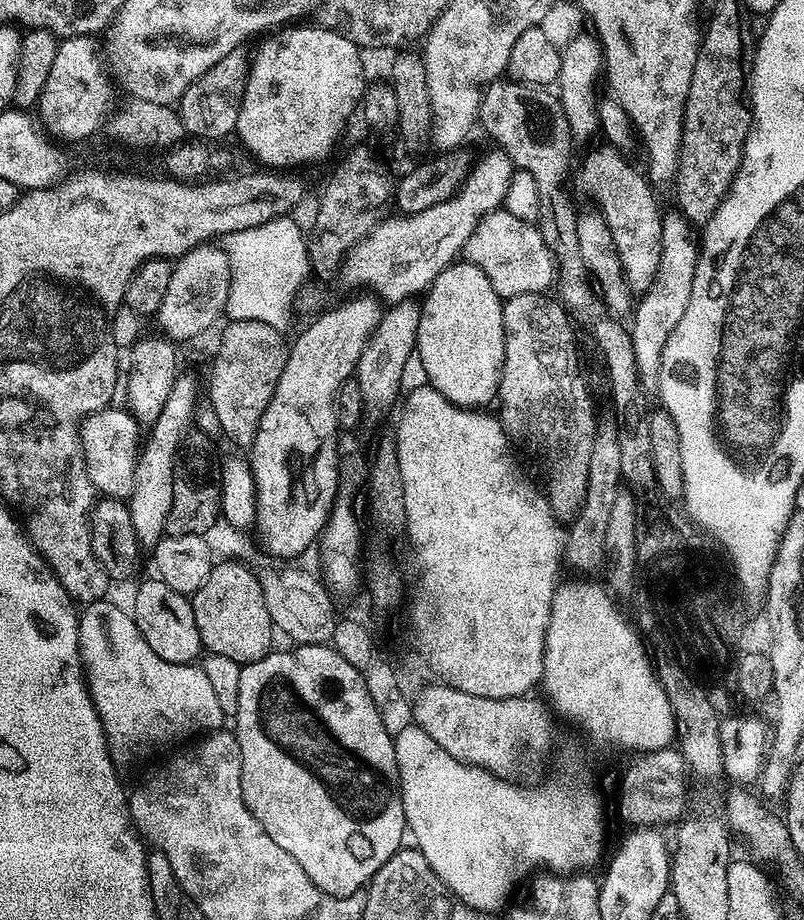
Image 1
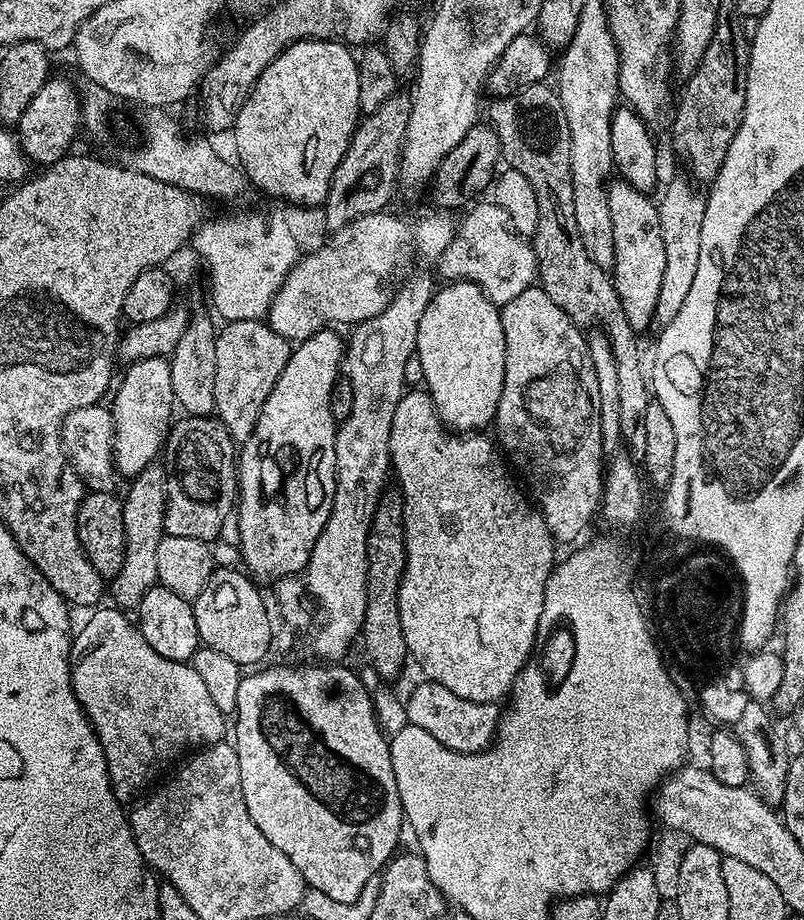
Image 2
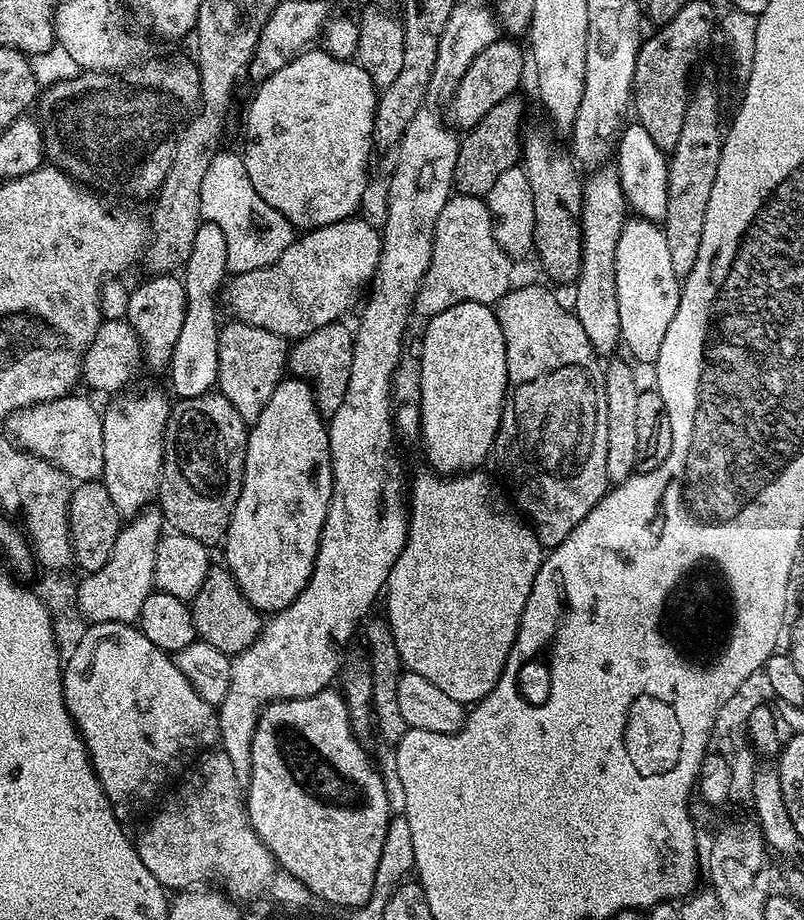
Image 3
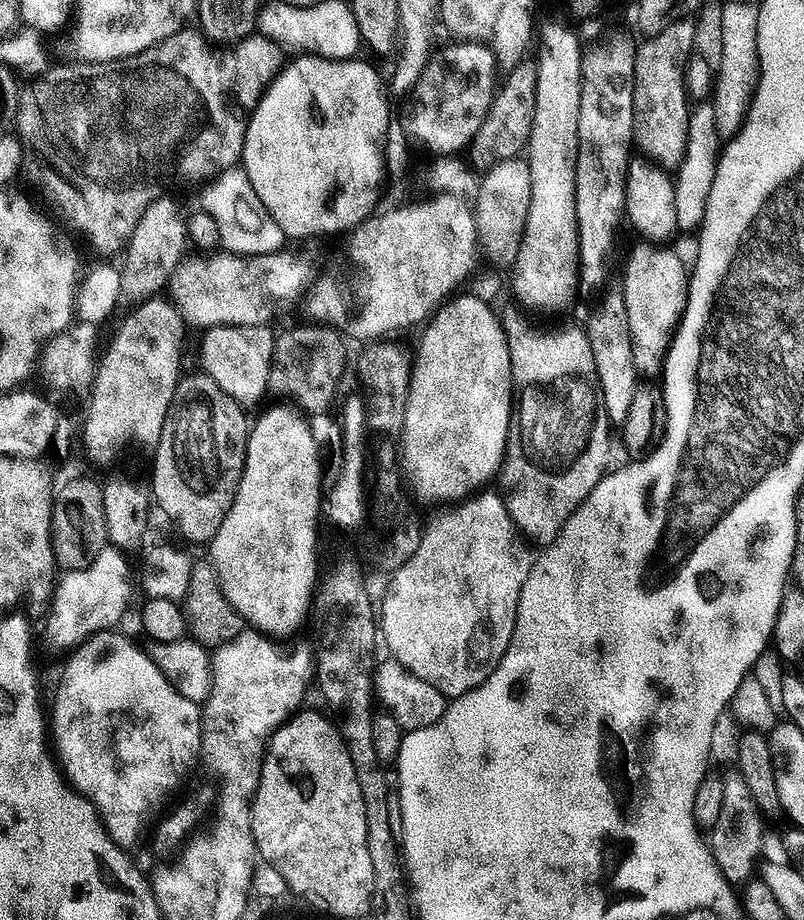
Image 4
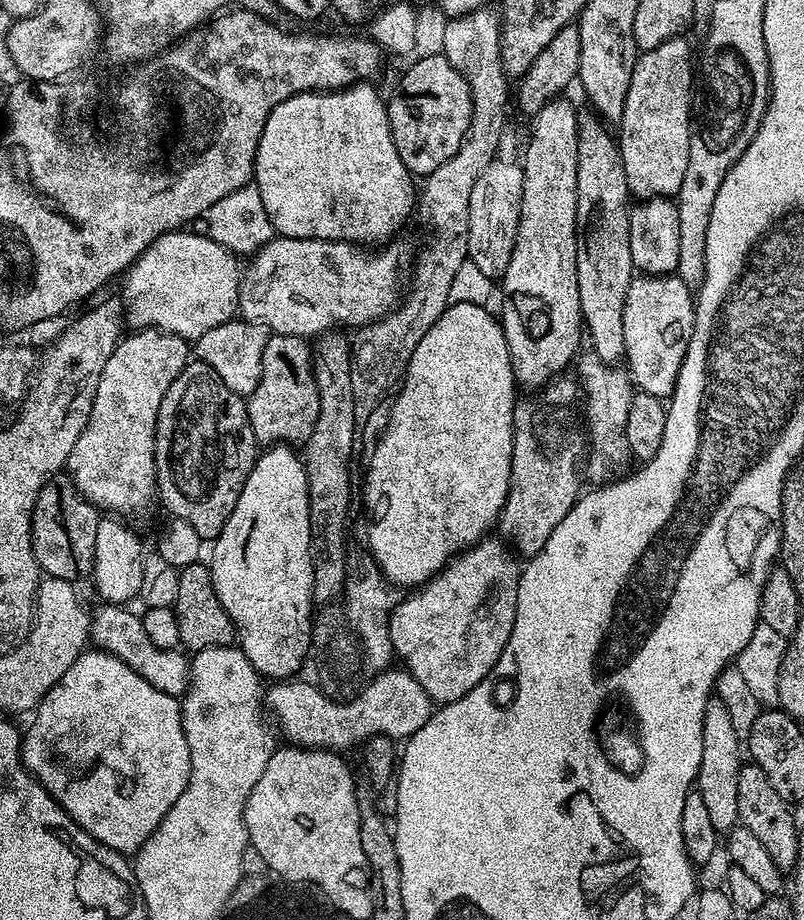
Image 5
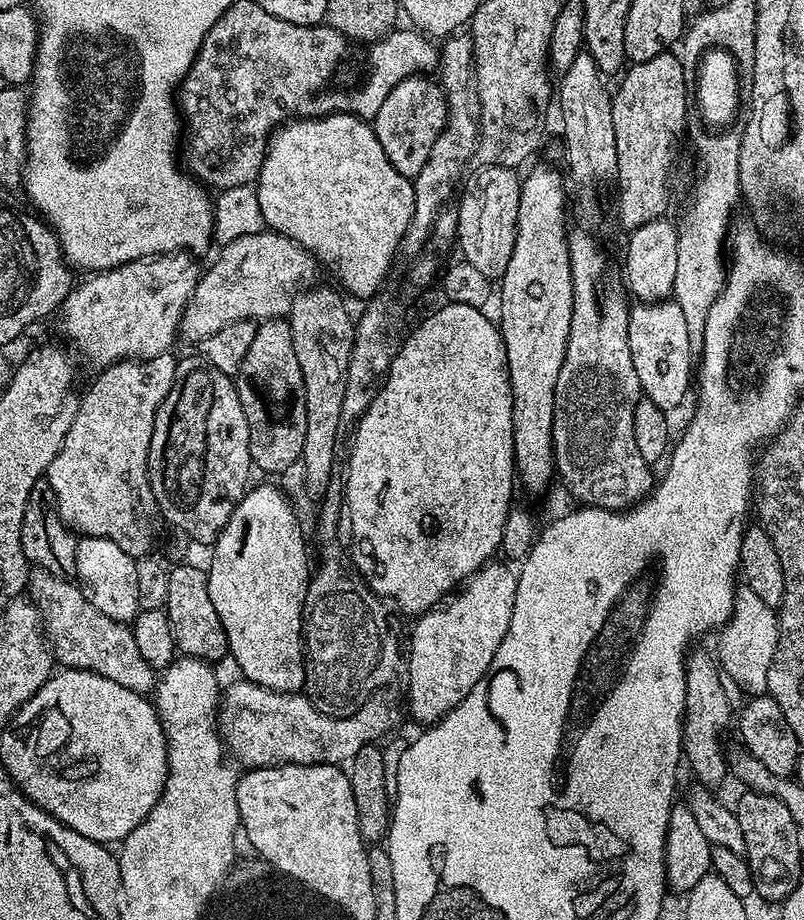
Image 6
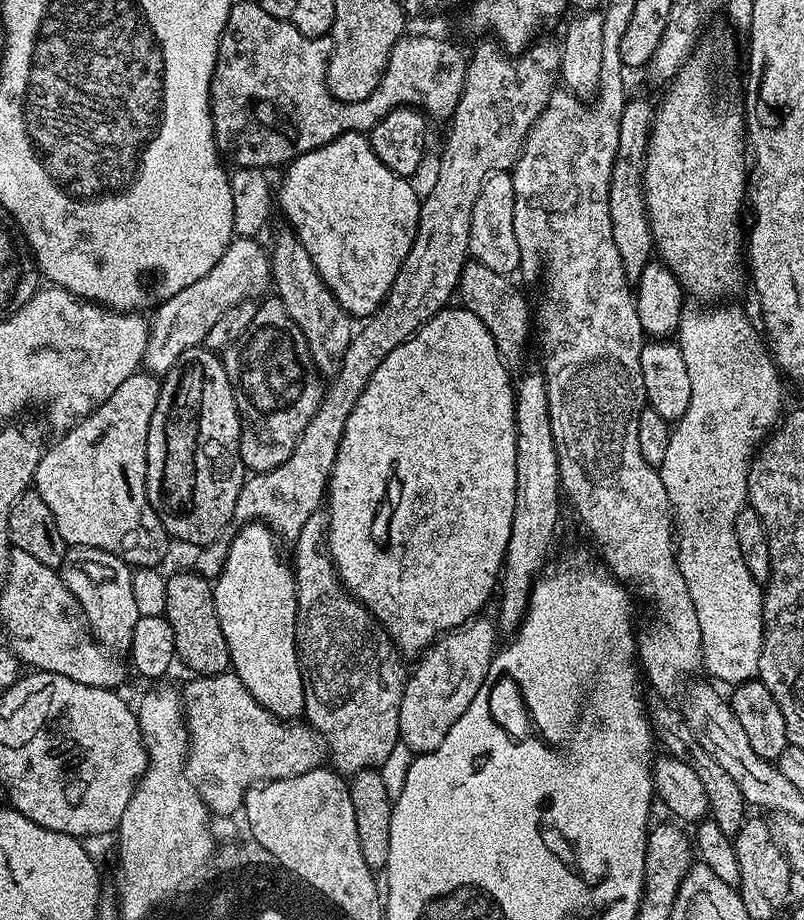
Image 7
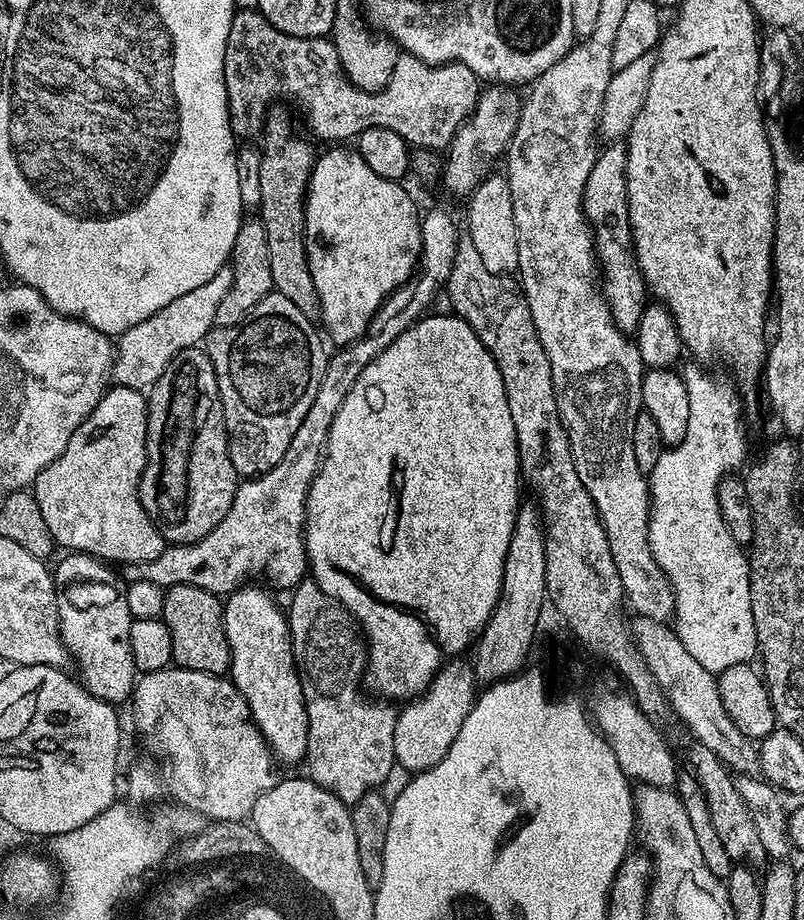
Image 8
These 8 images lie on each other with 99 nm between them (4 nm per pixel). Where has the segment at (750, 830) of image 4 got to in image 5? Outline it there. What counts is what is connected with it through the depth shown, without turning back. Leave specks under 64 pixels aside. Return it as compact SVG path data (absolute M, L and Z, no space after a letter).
M720 699L709 700L702 718L702 756L694 788L705 799L710 822L714 822L714 830L718 834L727 834L738 824L738 774L742 765L740 752L742 756L742 737L730 722L729 711Z

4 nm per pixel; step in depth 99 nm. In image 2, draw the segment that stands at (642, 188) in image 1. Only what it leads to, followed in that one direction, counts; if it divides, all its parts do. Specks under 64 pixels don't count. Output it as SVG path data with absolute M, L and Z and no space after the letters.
M619 178L608 184L616 255L614 283L622 310L638 334L643 333L648 323L653 323L658 306L658 290L662 290L662 274L666 271L666 249L662 242L662 226L658 222L658 204L652 198Z

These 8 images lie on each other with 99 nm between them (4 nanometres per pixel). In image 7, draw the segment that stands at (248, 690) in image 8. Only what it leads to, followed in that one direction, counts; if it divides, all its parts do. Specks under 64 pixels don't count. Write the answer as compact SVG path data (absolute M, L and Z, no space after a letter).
M253 522L235 530L236 537L228 544L226 562L212 589L218 622L222 622L222 634L226 634L226 646L232 659L230 668L242 686L246 686L246 690L250 690L257 702L270 710L270 714L292 722L304 711L304 683L296 653L296 580L293 565L280 557L281 545L272 529L264 524Z

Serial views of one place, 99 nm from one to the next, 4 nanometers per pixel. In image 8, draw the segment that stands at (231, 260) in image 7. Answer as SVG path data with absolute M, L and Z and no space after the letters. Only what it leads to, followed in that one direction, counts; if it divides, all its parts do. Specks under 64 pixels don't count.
M225 266L210 278L210 282L198 286L198 290L190 290L190 294L174 298L174 302L146 318L146 322L138 322L138 326L121 332L114 344L111 375L115 383L121 388L151 389L152 384L162 378L162 370L166 370L174 354L197 347L212 331L218 305L226 296L226 290L230 290L231 281L232 269Z

